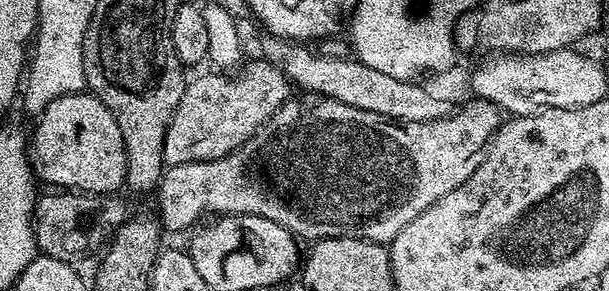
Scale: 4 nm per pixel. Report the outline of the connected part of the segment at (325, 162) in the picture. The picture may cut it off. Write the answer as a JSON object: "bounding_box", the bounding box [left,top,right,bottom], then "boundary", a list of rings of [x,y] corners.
{"bounding_box":[155,94,503,245],"boundary":[[[297,94],[286,100],[283,107],[275,110],[273,117],[252,136],[246,144],[239,146],[231,154],[227,154],[218,160],[200,160],[199,162],[187,162],[186,164],[168,165],[161,173],[161,180],[155,189],[157,196],[156,219],[166,233],[181,232],[184,228],[192,229],[198,223],[204,212],[217,212],[213,214],[228,214],[231,216],[258,216],[259,218],[271,218],[271,222],[279,222],[287,231],[293,233],[298,238],[306,236],[309,242],[326,240],[327,238],[359,238],[360,240],[370,240],[376,244],[388,245],[407,226],[407,222],[415,222],[427,206],[439,202],[443,194],[451,194],[455,186],[463,186],[471,174],[485,158],[486,151],[496,134],[497,129],[503,123],[503,113],[497,105],[479,100],[470,99],[470,104],[466,108],[458,107],[450,116],[444,116],[431,122],[398,122],[389,120],[386,116],[371,114],[367,110],[355,110],[355,106],[347,106],[343,102],[335,102],[326,96],[316,94]]]}

